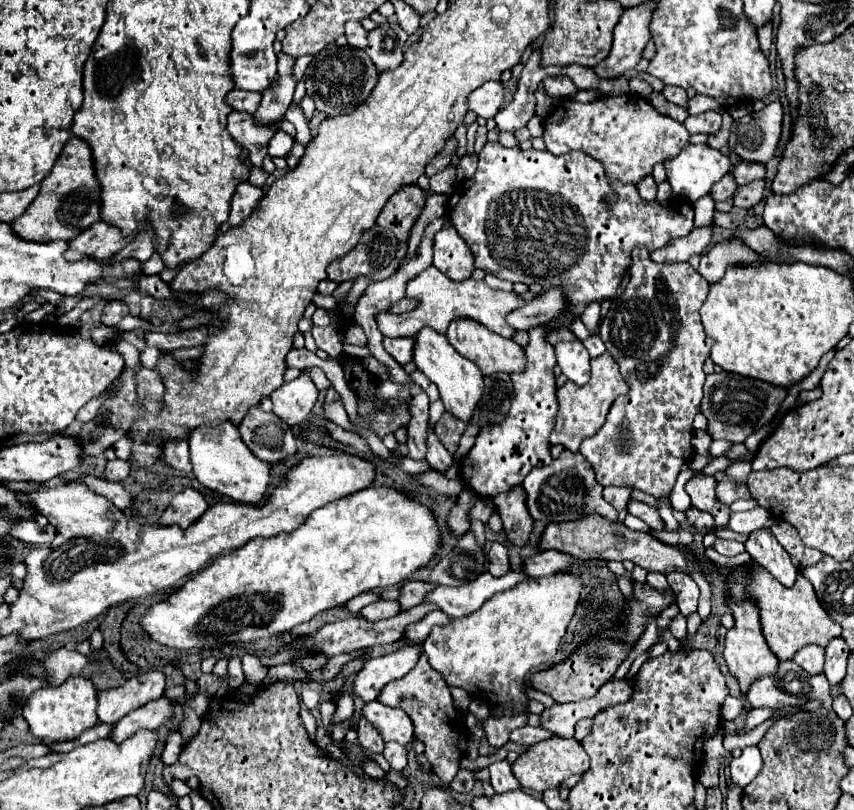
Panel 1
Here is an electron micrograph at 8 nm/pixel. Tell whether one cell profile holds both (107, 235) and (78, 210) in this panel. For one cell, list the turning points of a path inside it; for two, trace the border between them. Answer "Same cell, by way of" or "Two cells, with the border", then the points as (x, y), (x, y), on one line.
Two cells, with the border (68, 243), (71, 240), (76, 239), (78, 235), (81, 235), (81, 232), (84, 232), (87, 228), (89, 228), (91, 224), (101, 221)

